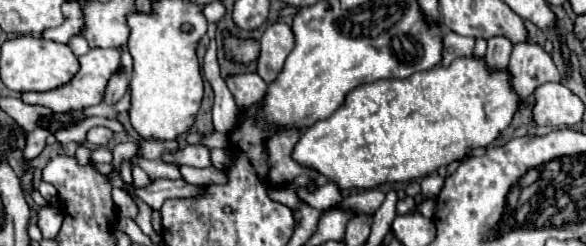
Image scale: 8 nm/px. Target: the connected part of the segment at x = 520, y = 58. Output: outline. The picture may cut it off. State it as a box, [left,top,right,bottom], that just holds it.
[508,39,562,101]

